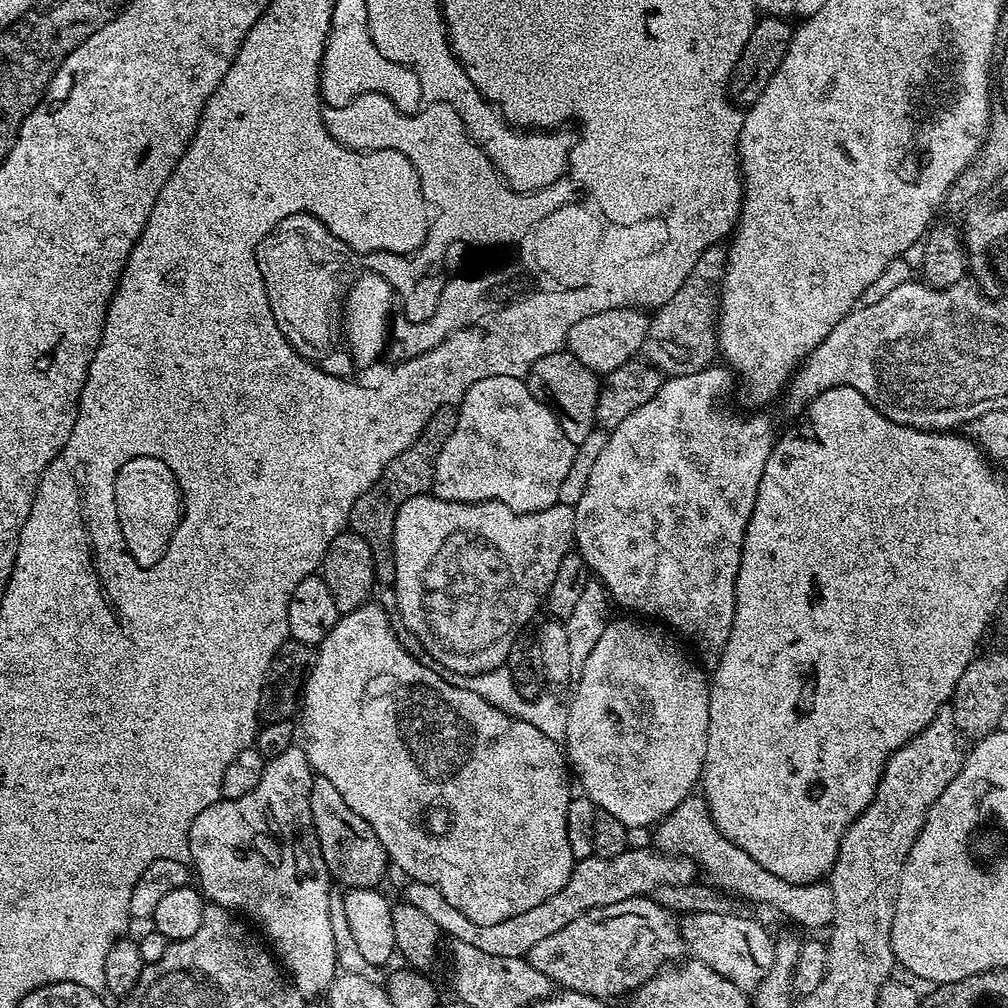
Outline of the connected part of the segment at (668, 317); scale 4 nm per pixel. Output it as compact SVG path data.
M720 242L712 244L702 254L702 258L694 262L694 270L690 270L686 282L682 282L674 298L670 298L670 302L666 302L651 313L656 324L648 321L652 336L646 334L644 338L648 344L648 352L643 355L643 359L646 360L652 356L648 363L656 360L652 367L659 373L663 368L668 368L664 374L665 377L701 372L717 359L716 313L720 280L724 277L725 259L725 245Z

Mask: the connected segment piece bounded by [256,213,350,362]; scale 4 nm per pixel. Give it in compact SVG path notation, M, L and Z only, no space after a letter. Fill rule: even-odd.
M306 213L286 216L256 245L256 261L275 321L294 351L313 362L323 357L320 348L324 348L324 344L335 347L335 343L328 340L328 332L324 332L324 296L316 292L316 288L320 288L316 276L340 268L340 264L349 258L345 244L323 223Z

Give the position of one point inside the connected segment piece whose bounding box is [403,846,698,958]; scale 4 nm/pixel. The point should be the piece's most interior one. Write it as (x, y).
(594, 882)

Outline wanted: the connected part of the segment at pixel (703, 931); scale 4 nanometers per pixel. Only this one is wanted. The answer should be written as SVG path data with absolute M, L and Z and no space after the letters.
M735 911L714 914L713 912L690 912L679 921L680 937L684 940L684 947L695 959L701 960L714 974L722 974L722 978L730 978L734 986L745 990L755 990L770 974L772 969L772 945L774 943L773 933L768 933L756 920L748 916L736 916Z

